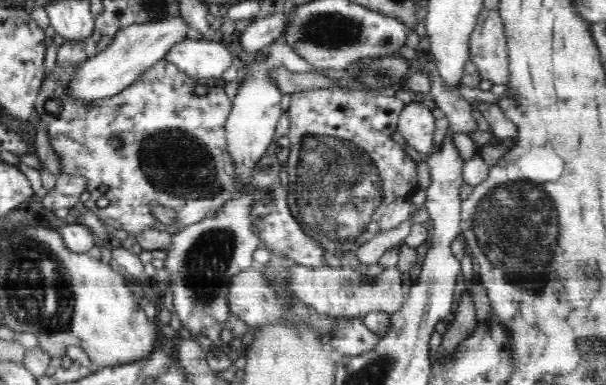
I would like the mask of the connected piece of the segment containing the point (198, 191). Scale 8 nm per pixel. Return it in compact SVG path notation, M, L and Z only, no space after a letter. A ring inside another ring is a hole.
M161 60L153 68L146 70L143 80L122 89L116 96L95 103L74 103L64 95L64 87L79 66L56 64L52 71L45 72L34 108L38 119L47 126L47 135L55 154L59 157L62 173L88 179L86 190L91 197L84 203L84 207L93 211L111 230L122 230L124 234L134 238L135 235L149 229L158 229L174 236L187 225L203 221L205 217L213 217L223 209L225 203L242 194L234 187L234 167L226 143L226 124L232 111L232 102L223 87L215 85L209 88L204 96L197 95L197 79L185 75L173 64ZM48 99L63 101L60 114L53 116L43 108ZM100 184L107 185L108 190L105 193L98 191ZM101 196L109 199L109 205L105 208L95 205L95 201ZM151 202L175 210L177 221L171 225L157 221L148 206Z

